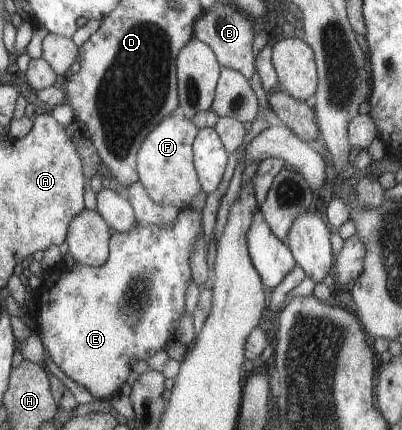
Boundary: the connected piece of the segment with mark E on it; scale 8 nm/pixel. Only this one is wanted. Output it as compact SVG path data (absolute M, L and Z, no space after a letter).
M184 209L180 211L174 226L168 228L156 228L155 226L140 226L138 221L135 227L128 232L115 232L113 238L110 239L110 258L109 262L104 263L101 267L87 267L84 264L76 264L71 260L67 260L62 267L50 270L42 279L41 286L36 290L38 315L36 315L38 333L41 336L44 348L48 350L48 354L54 360L58 368L75 383L85 386L91 395L98 400L110 400L110 397L124 385L128 373L130 373L130 363L134 359L142 359L145 361L148 355L156 353L156 351L164 350L168 340L174 338L177 323L181 321L181 316L185 313L185 290L192 281L191 269L189 268L190 257L196 250L197 236L203 231L201 222L201 212L194 209Z

